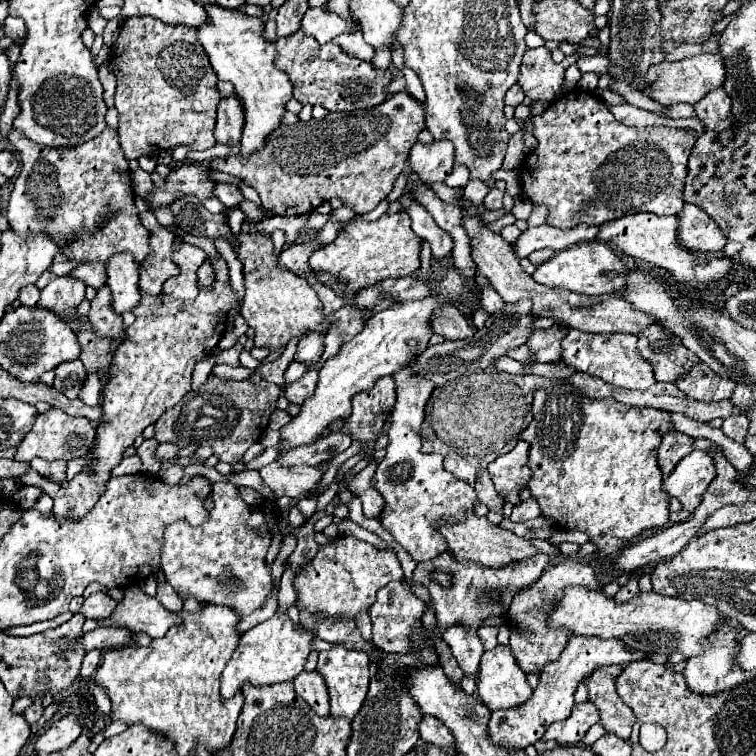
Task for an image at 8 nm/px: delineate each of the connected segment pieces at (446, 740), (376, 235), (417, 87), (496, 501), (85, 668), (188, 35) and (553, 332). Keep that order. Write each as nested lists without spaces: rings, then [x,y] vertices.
[[[422,715],[418,733],[420,733],[420,737],[422,737],[424,741],[434,743],[434,745],[446,749],[448,753],[456,753],[452,733],[450,733],[450,731],[436,719],[436,717],[432,717],[432,715]]]
[[[398,211],[394,215],[384,213],[372,223],[364,221],[362,217],[352,219],[338,235],[338,239],[312,253],[308,263],[314,271],[326,271],[334,277],[346,279],[346,287],[350,291],[358,291],[376,285],[388,277],[412,275],[416,269],[420,269],[420,249],[422,239],[412,231],[408,213]]]
[[[408,67],[402,69],[402,77],[406,79],[406,93],[408,93],[410,97],[414,97],[416,101],[424,103],[424,89],[422,89],[420,77],[418,77],[412,69],[408,69]]]
[[[480,471],[480,475],[476,477],[476,483],[474,483],[474,489],[476,489],[476,495],[482,503],[486,503],[492,511],[496,513],[502,513],[502,499],[498,495],[498,491],[494,489],[494,483],[490,479],[490,475],[484,471]]]
[[[94,649],[91,652],[88,652],[83,659],[80,676],[84,679],[91,677],[100,663],[100,650]]]
[[[130,17],[124,21],[120,35],[116,39],[116,51],[110,53],[110,69],[116,77],[114,107],[120,115],[120,149],[128,161],[138,159],[146,153],[156,153],[160,149],[172,149],[176,145],[186,145],[190,149],[210,149],[216,145],[214,125],[216,125],[216,105],[220,93],[216,89],[216,73],[208,63],[204,47],[196,39],[196,31],[184,25],[168,25],[156,17]]]
[[[550,327],[550,329],[536,329],[532,337],[528,339],[528,347],[532,349],[536,363],[552,363],[560,361],[562,357],[562,339],[566,337],[568,329],[566,327]]]

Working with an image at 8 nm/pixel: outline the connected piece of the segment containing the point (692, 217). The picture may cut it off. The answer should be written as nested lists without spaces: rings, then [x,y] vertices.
[[[686,203],[678,215],[678,241],[688,251],[720,251],[726,245],[726,235],[706,211]]]

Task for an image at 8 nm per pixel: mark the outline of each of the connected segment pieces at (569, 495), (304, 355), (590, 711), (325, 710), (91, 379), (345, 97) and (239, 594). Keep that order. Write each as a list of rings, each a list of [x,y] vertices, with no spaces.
[[[560,379],[558,385],[548,387],[548,389],[538,389],[534,393],[534,403],[532,403],[532,417],[534,421],[520,433],[520,439],[530,443],[530,451],[528,451],[528,467],[532,469],[532,479],[528,483],[528,489],[532,493],[532,497],[538,499],[542,515],[548,519],[554,519],[562,529],[578,529],[590,535],[590,541],[598,547],[600,555],[618,555],[620,551],[624,551],[628,545],[632,545],[632,541],[646,529],[658,529],[664,527],[668,523],[668,501],[670,497],[666,495],[666,491],[662,489],[662,471],[658,467],[658,447],[660,447],[660,439],[668,433],[674,431],[674,423],[670,419],[670,413],[660,411],[660,409],[652,409],[652,407],[632,407],[632,405],[624,405],[620,401],[616,401],[614,397],[608,399],[592,399],[582,395],[568,379]]]
[[[308,333],[304,339],[300,339],[294,361],[314,365],[320,361],[322,349],[324,349],[324,333]]]
[[[590,701],[578,703],[572,709],[572,715],[566,721],[554,723],[552,727],[548,727],[548,731],[544,733],[544,739],[554,739],[560,745],[574,745],[578,741],[582,741],[582,737],[586,735],[586,731],[600,723],[600,715],[596,711],[596,707],[592,707]]]
[[[302,671],[294,679],[294,691],[318,713],[318,715],[330,715],[328,705],[328,691],[324,679],[318,675],[318,671]]]
[[[86,373],[86,381],[84,381],[82,389],[78,391],[78,397],[86,405],[98,405],[100,403],[100,389],[102,389],[102,383],[96,377],[96,373]]]
[[[298,31],[292,37],[278,39],[276,49],[278,49],[276,67],[288,73],[292,87],[294,87],[292,97],[300,101],[302,105],[320,103],[328,111],[350,113],[358,109],[376,107],[382,103],[384,97],[388,97],[386,87],[394,79],[394,73],[390,69],[380,71],[368,61],[356,59],[352,55],[344,55],[344,51],[340,51],[340,45],[336,43],[320,45],[310,35],[304,35],[302,31]]]
[[[214,483],[212,499],[214,499],[214,509],[200,527],[192,527],[184,521],[176,521],[166,527],[160,569],[166,575],[166,581],[172,583],[172,587],[182,599],[194,597],[196,601],[230,605],[238,615],[244,617],[250,615],[256,607],[260,607],[262,601],[272,593],[272,577],[270,569],[266,567],[266,553],[272,539],[272,533],[264,521],[264,509],[268,503],[248,507],[238,497],[238,487],[232,483]]]

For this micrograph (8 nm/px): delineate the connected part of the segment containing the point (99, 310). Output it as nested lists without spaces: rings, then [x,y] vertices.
[[[104,285],[102,289],[98,289],[94,301],[90,303],[90,313],[88,313],[88,319],[96,331],[96,335],[104,337],[122,337],[124,335],[124,323],[120,319],[120,315],[116,315],[112,311],[112,307],[108,307],[110,303],[110,297],[112,297],[112,291],[108,291],[108,285]]]

